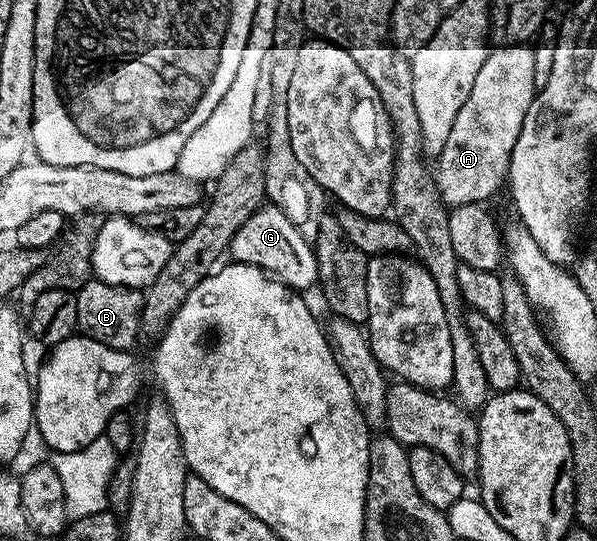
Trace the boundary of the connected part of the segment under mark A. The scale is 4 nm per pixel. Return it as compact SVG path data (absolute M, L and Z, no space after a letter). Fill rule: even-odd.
M509 44L495 49L487 54L483 68L479 68L479 76L475 76L475 84L471 87L471 96L467 96L467 104L459 108L459 116L455 116L455 124L451 124L451 136L447 136L447 144L443 144L443 152L439 156L441 167L435 170L437 191L449 208L472 202L488 203L488 198L500 186L502 189L506 185L515 140L519 140L519 132L523 128L523 116L527 116L527 108L531 108L531 100L538 91L534 79L535 50L532 45Z

